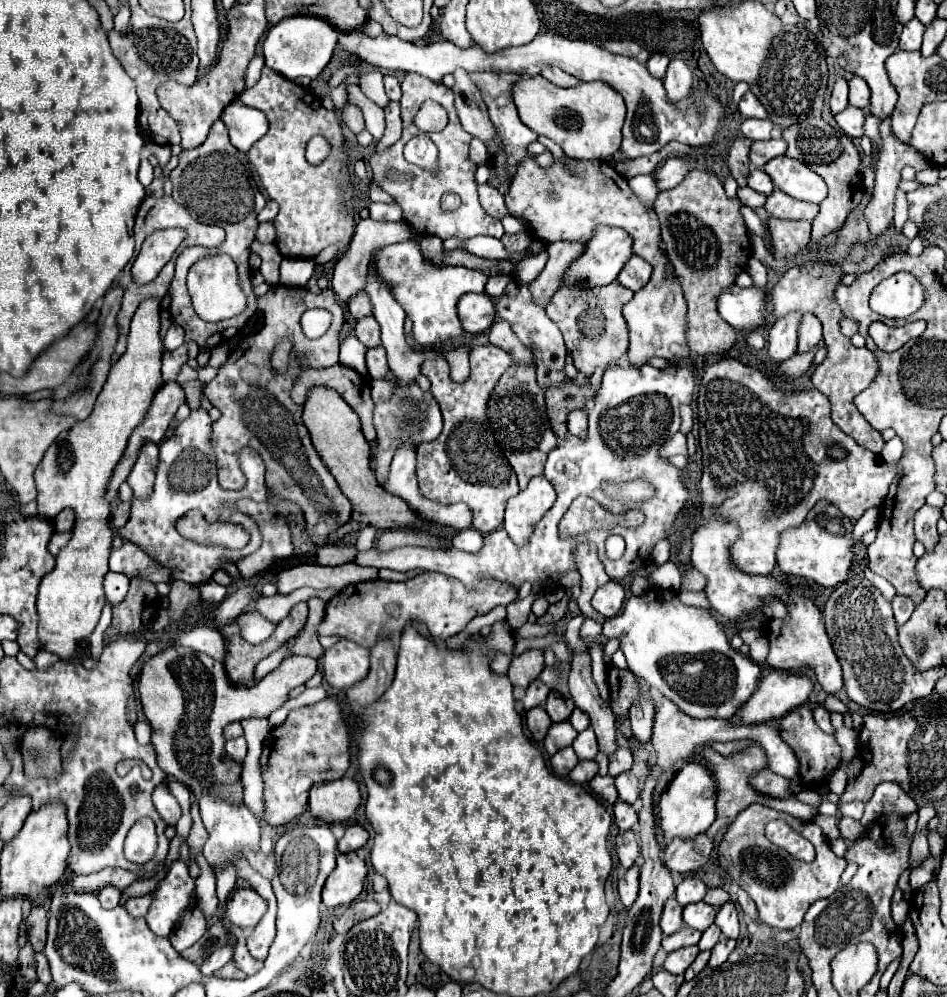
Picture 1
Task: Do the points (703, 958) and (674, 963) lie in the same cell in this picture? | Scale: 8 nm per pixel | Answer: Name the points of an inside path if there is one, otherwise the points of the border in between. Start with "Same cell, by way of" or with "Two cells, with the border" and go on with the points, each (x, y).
Two cells, with the border (684, 975), (700, 951)

